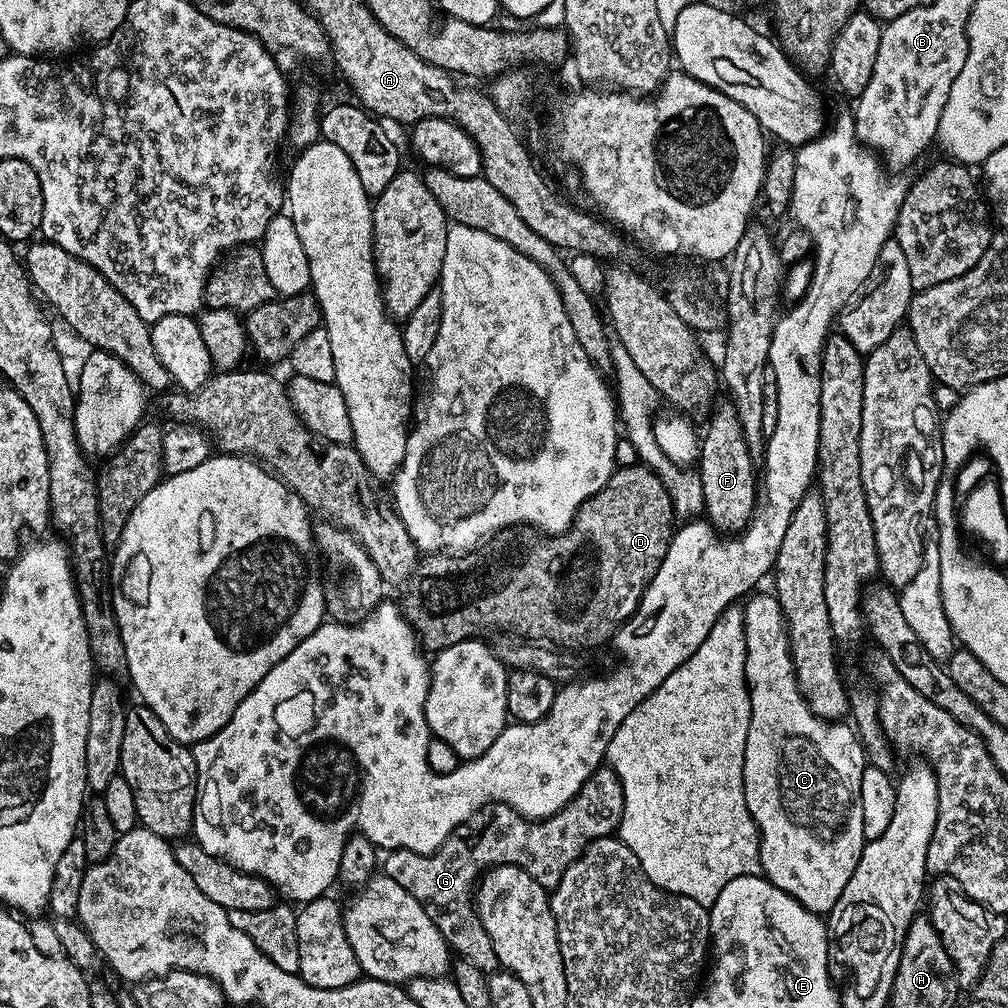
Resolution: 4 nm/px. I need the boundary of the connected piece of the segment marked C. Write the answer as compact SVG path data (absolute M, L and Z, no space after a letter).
M772 594L755 596L743 605L750 694L744 793L746 810L760 831L760 872L806 910L827 914L846 890L866 843L862 830L864 746L847 723L829 722L812 713L798 690L780 602Z

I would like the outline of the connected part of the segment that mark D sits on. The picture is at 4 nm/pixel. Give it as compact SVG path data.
M641 463L617 467L612 473L610 482L598 494L591 496L576 512L572 524L564 532L559 534L541 534L531 527L524 526L519 530L508 530L495 541L493 548L488 548L485 552L481 550L472 550L467 554L428 554L423 557L416 565L416 571L413 572L411 580L407 581L403 589L404 600L402 599L402 611L404 617L408 619L408 625L414 629L417 637L429 653L440 652L446 646L454 646L454 642L471 640L479 637L480 632L487 634L511 634L513 636L522 636L526 640L533 642L547 642L560 650L576 650L572 648L596 648L599 644L604 644L615 637L625 620L632 617L632 612L638 606L642 598L644 589L654 578L662 558L666 558L668 543L672 541L674 531L674 513L672 509L672 500L670 494L658 478L658 474Z

